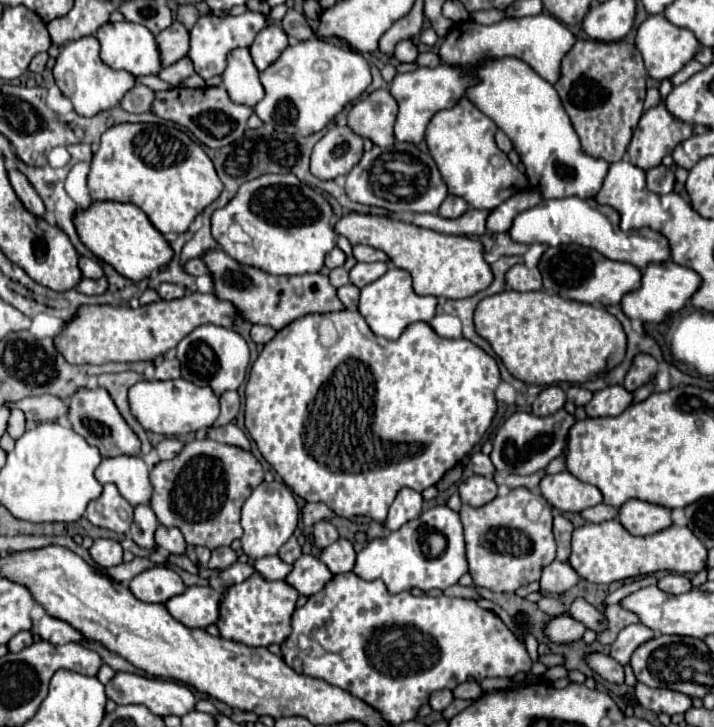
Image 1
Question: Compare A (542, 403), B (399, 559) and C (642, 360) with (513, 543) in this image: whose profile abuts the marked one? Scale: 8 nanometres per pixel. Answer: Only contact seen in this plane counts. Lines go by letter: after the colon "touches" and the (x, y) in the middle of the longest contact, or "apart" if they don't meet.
A: apart
B: touches (463, 541)
C: apart

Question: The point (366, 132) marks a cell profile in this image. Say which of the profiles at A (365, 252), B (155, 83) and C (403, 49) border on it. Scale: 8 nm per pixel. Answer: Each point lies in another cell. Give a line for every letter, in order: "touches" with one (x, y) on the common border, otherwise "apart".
A: apart
B: apart
C: apart

